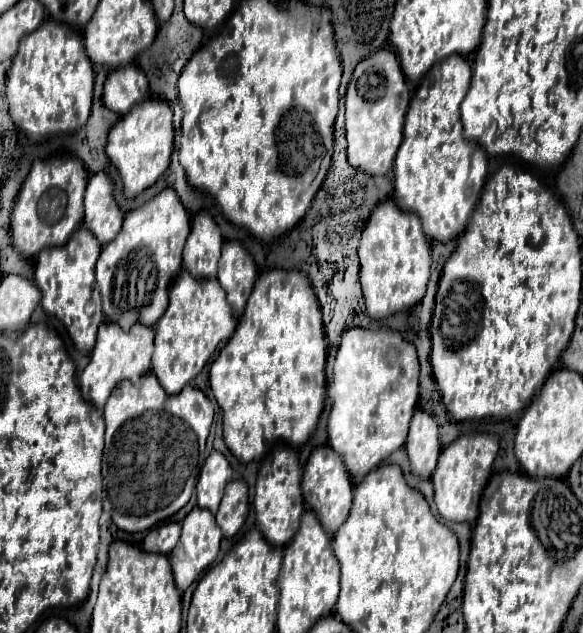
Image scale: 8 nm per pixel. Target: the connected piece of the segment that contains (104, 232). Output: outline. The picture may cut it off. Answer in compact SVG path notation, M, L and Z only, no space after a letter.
M105 173L89 177L85 191L85 219L87 227L101 245L107 245L123 225L123 211L113 199L113 183Z

